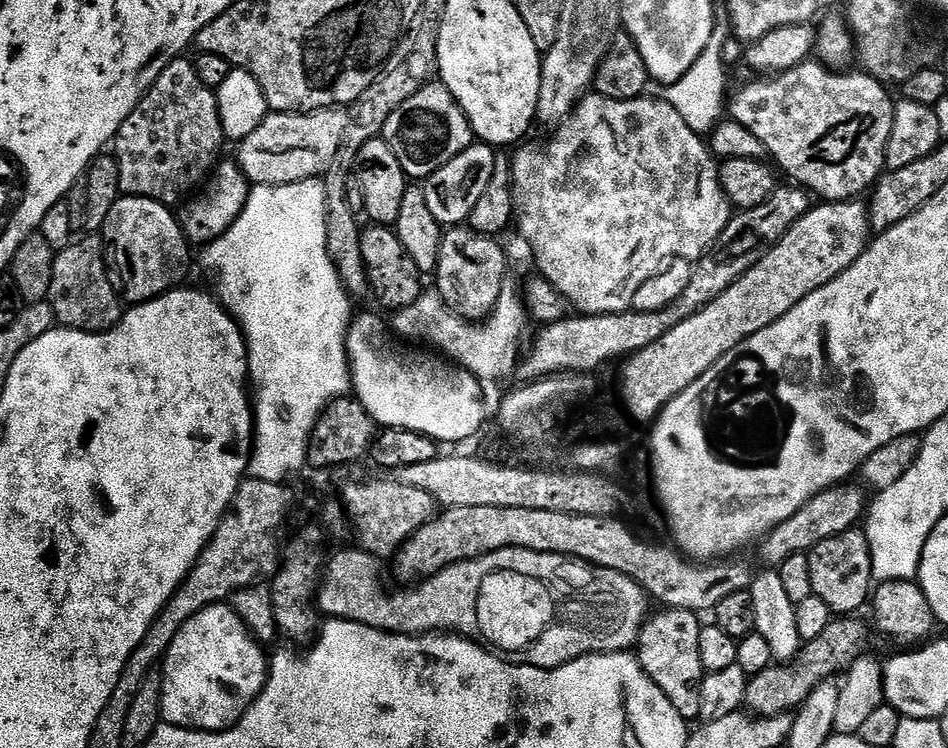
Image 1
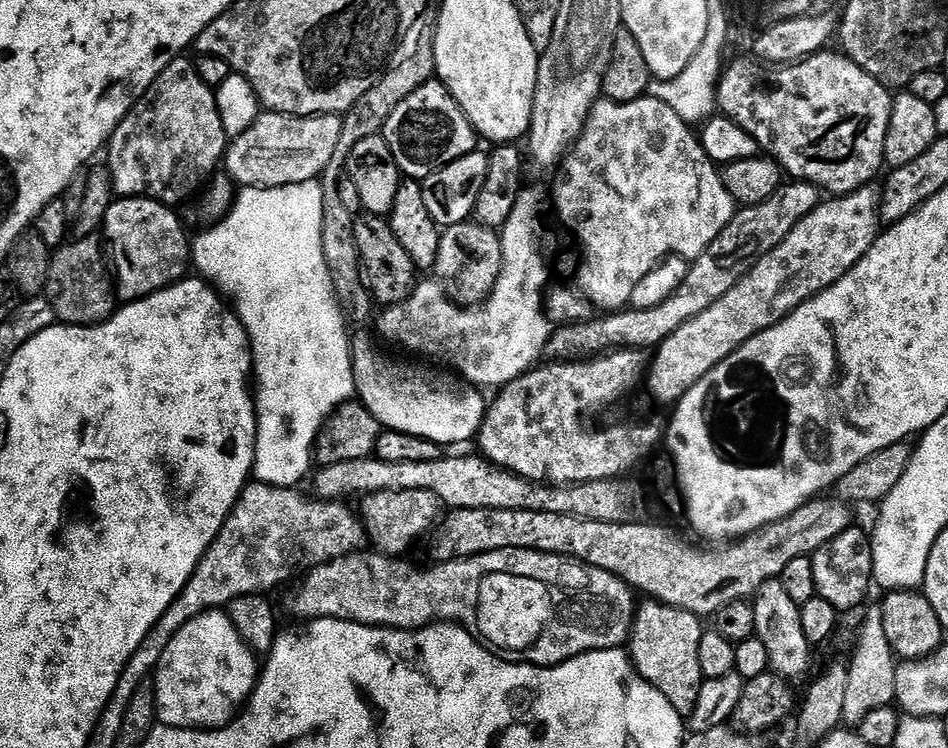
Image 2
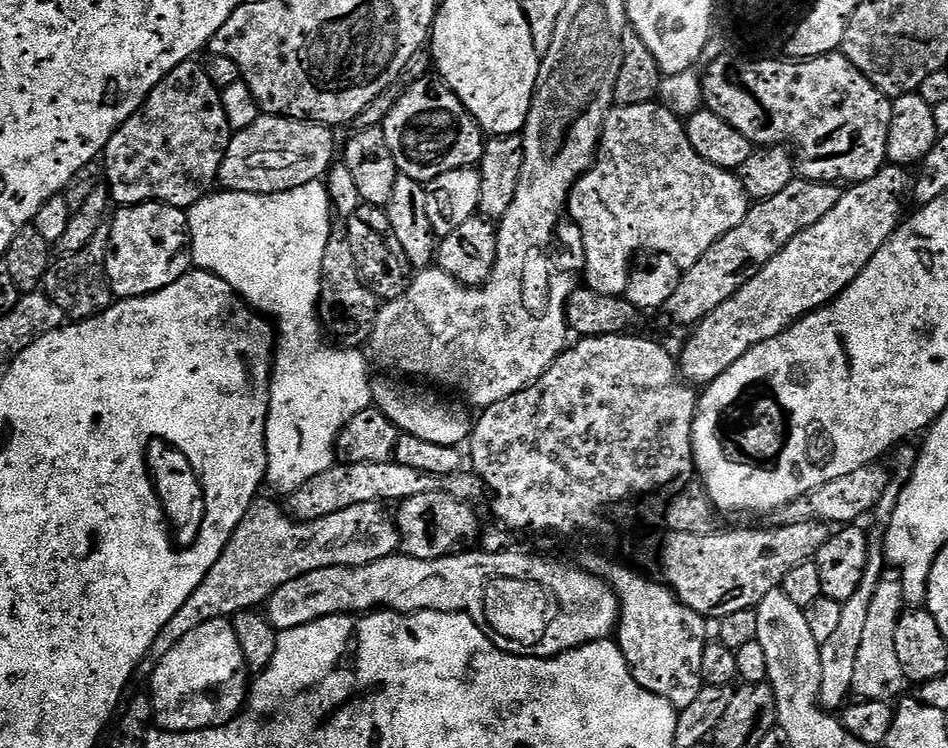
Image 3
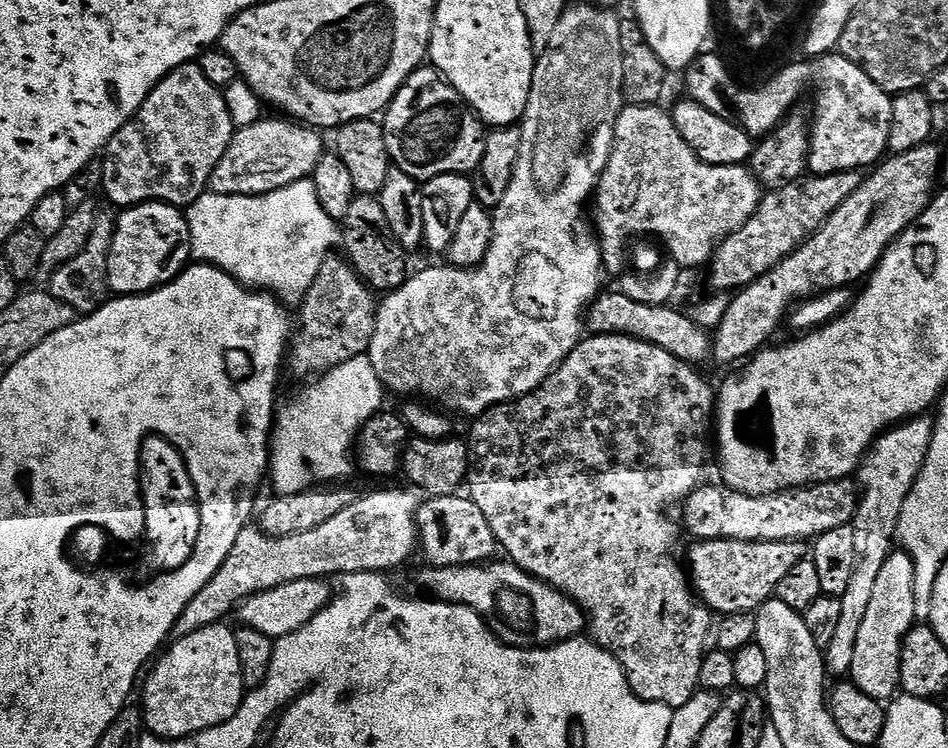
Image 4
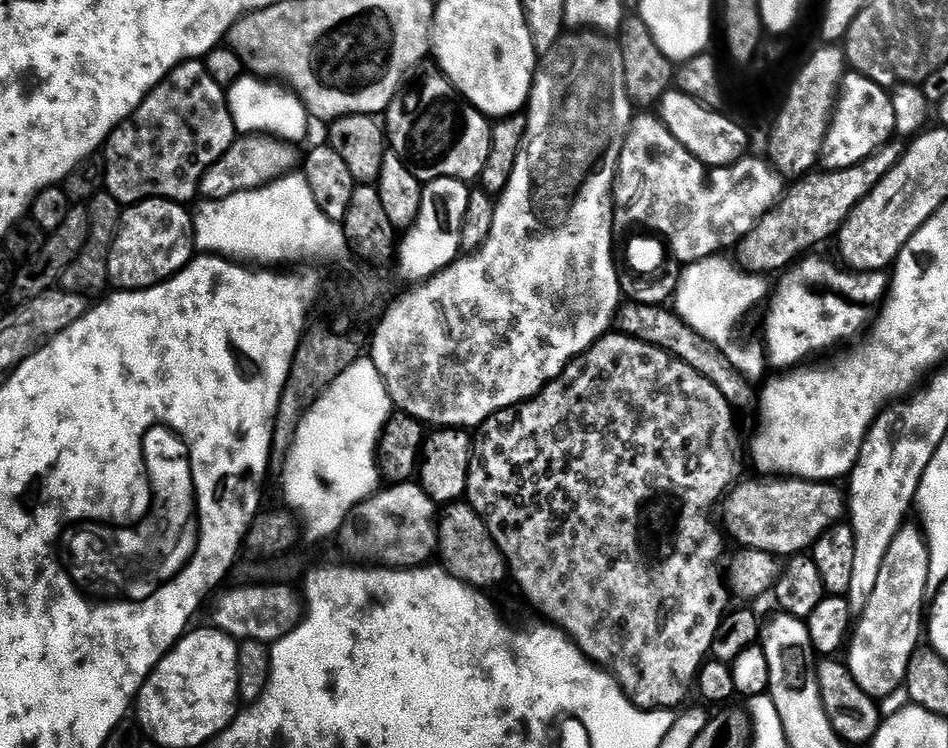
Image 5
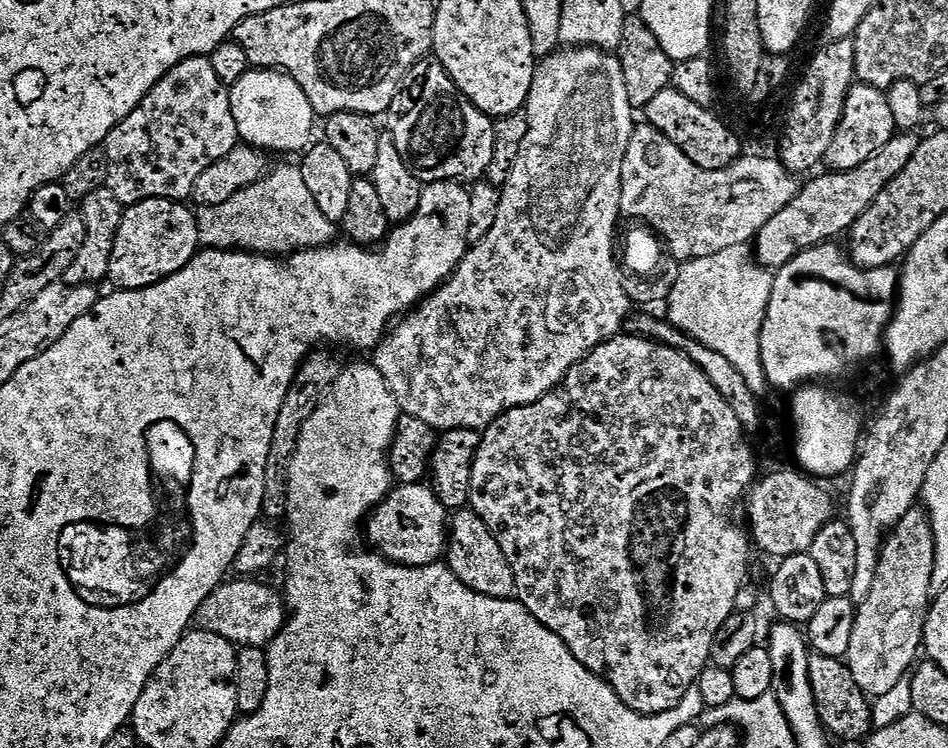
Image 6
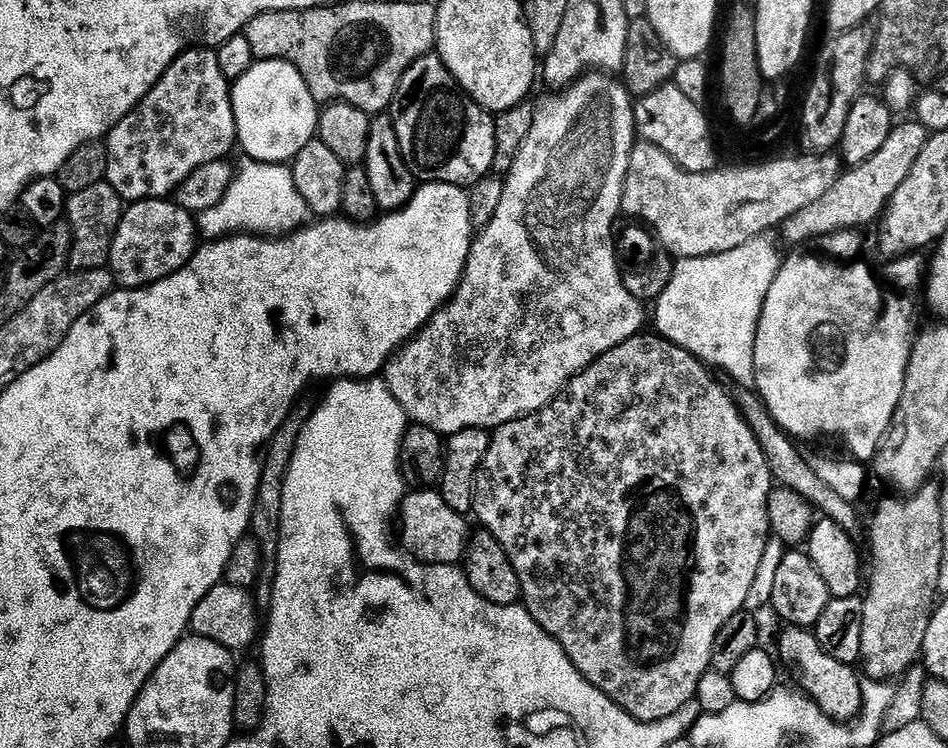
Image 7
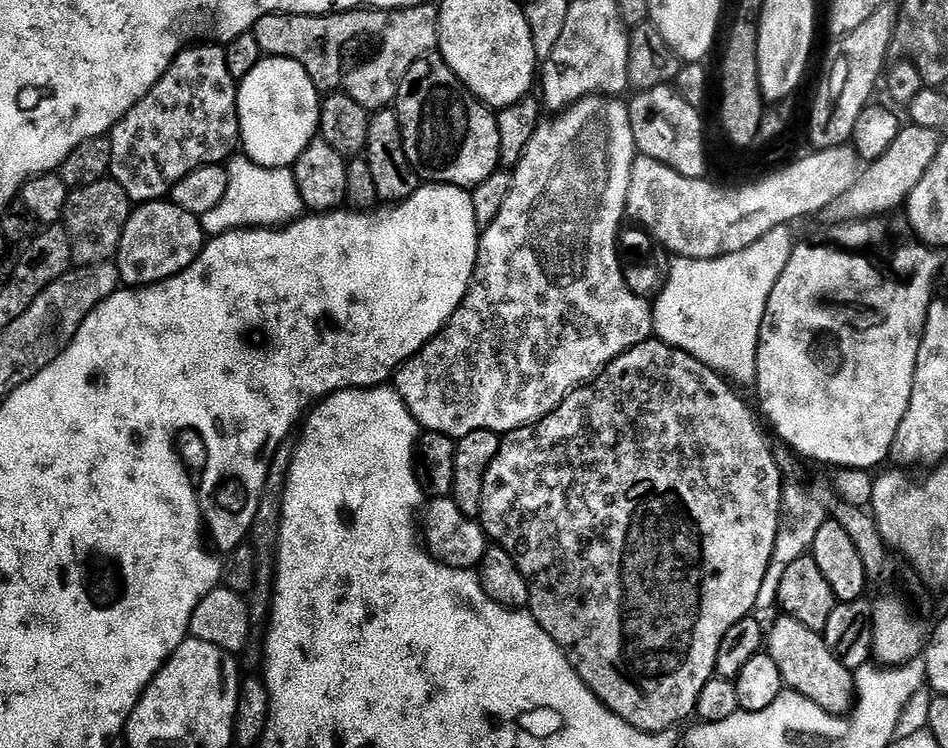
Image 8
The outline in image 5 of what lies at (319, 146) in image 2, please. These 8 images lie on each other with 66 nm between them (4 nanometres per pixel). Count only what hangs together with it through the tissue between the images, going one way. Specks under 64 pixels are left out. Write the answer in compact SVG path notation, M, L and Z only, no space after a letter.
M263 134L241 135L230 146L230 150L226 150L226 154L222 154L222 158L218 162L214 162L214 166L210 166L210 170L206 170L206 174L200 183L199 195L204 200L221 200L234 195L235 192L249 192L255 188L265 188L266 185L273 184L274 181L280 180L284 176L293 175L297 171L302 160L302 152L299 152L299 150L300 148L295 143L280 140L277 136Z

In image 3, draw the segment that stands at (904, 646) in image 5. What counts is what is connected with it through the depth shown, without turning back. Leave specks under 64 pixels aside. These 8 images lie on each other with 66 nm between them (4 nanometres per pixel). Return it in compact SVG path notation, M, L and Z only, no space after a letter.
M899 579L879 581L870 602L870 614L862 629L862 644L858 646L858 660L854 662L851 691L861 700L888 700L888 683L901 671L898 654L894 650L894 626L905 607Z

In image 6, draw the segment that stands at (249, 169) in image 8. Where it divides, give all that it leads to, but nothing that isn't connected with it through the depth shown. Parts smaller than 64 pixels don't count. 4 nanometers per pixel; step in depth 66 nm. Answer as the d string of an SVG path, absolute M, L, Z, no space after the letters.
M299 167L269 171L263 180L243 188L217 208L206 208L196 221L200 243L205 249L243 250L273 258L333 243L334 224L328 221L303 182Z

